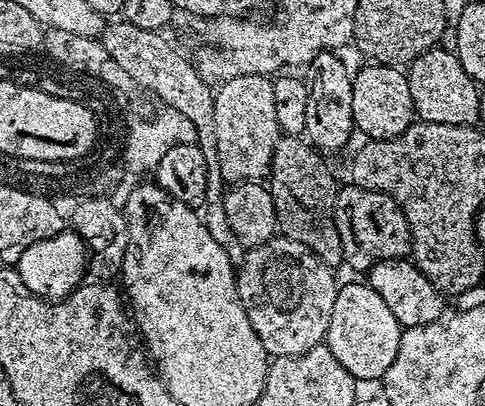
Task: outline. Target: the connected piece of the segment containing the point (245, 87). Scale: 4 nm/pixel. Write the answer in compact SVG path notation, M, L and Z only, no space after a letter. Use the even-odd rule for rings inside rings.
M263 74L234 76L228 82L219 83L215 91L214 131L217 137L218 165L225 183L259 182L267 179L268 169L274 156L274 148L282 136L278 116L274 112L273 79Z

